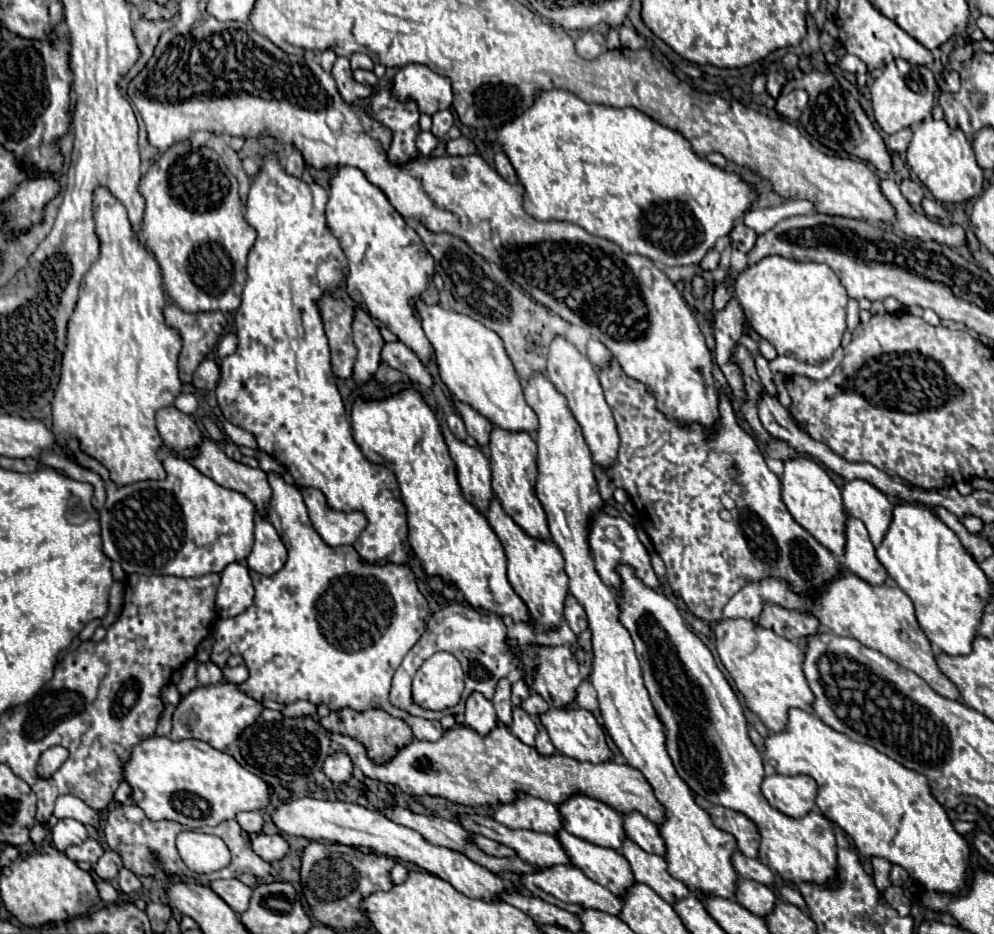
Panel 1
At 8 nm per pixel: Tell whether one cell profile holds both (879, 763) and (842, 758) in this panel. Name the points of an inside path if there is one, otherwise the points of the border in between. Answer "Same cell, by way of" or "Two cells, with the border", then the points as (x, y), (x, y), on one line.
Same cell, by way of (860, 762)

